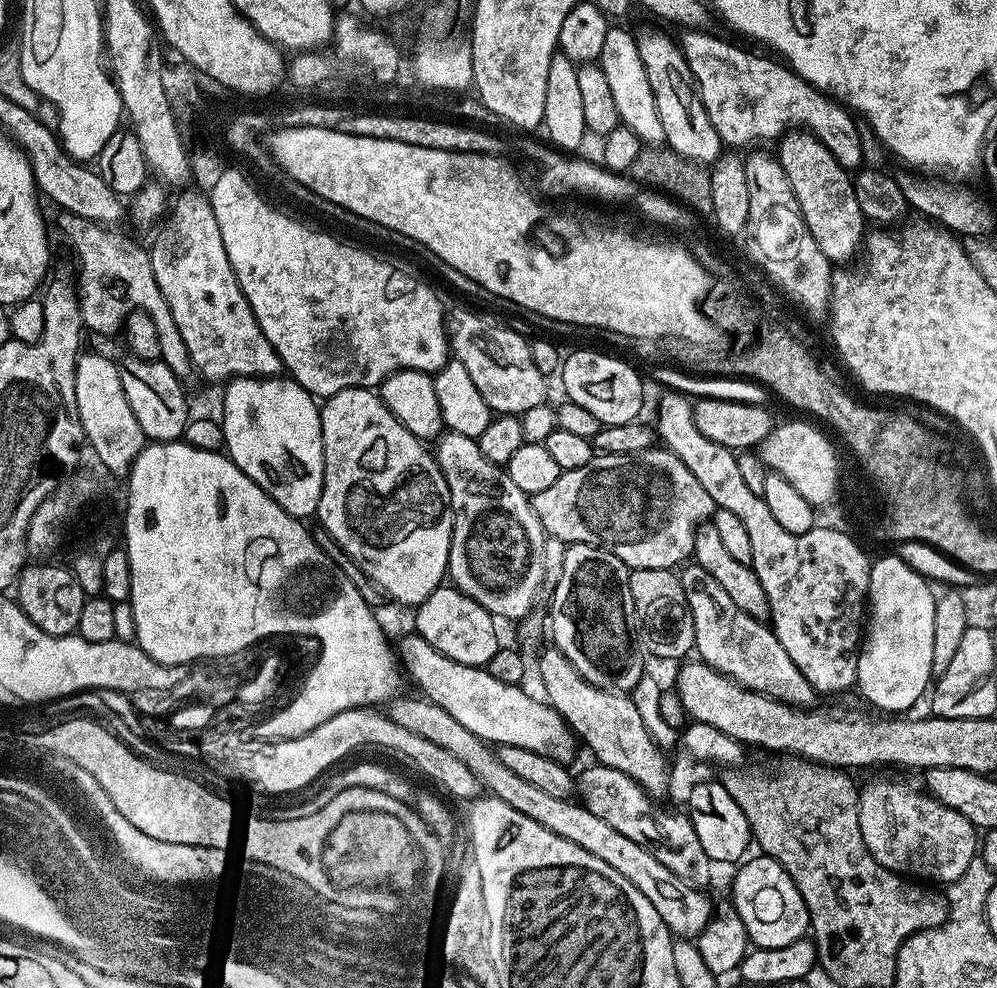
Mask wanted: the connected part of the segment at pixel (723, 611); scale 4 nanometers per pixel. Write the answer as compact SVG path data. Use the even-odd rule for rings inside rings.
M688 562L679 569L682 594L686 594L686 602L694 618L695 655L703 663L709 664L731 680L737 680L742 687L752 692L761 692L764 696L772 696L784 704L794 708L811 708L817 703L818 693L806 678L802 678L802 670L794 666L790 654L782 650L782 642L765 621L756 620L746 610L738 610L738 605L730 599L730 594L722 590L722 585L714 579L714 574L702 570L695 562Z

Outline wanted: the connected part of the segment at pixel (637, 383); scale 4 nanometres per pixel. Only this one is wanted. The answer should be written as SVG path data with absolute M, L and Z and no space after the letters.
M576 350L561 361L560 379L571 403L585 407L601 425L625 425L637 419L644 406L644 384L626 362L596 350Z

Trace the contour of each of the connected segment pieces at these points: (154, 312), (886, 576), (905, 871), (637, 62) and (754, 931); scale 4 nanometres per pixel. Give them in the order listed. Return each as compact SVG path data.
M61 211L59 215L60 228L68 235L68 244L80 267L78 295L85 329L89 333L97 332L100 336L112 336L123 329L124 319L134 309L150 314L150 318L154 318L158 342L162 346L160 359L166 366L170 366L170 370L174 370L180 381L188 382L194 376L190 350L186 350L186 342L182 342L182 334L178 334L174 314L170 314L170 306L166 306L162 290L158 290L149 249L131 240L126 233L116 232L120 230L115 227L95 224L92 220L75 216L73 212Z
M898 556L876 558L870 582L868 625L860 647L856 686L872 705L888 711L885 713L902 714L923 694L925 697L933 677L936 599L930 592L929 581Z
M876 780L865 788L863 785L859 789L858 810L862 842L866 842L866 850L883 868L930 884L953 884L977 857L978 829L958 810L917 788L900 780Z
M609 27L602 45L602 54L599 58L602 74L606 74L606 83L614 94L614 106L618 106L618 118L623 127L634 130L634 134L644 146L660 146L665 143L662 122L658 118L658 102L654 102L654 94L650 90L650 78L646 78L646 66L642 66L642 54L638 54L638 42L635 35L624 28Z
M756 854L750 859L745 859L735 869L730 896L730 902L746 926L749 941L758 948L777 948L805 939L810 928L808 907L788 871L773 856Z

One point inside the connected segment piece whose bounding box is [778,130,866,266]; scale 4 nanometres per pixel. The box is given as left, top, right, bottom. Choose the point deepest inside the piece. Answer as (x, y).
(826, 193)

